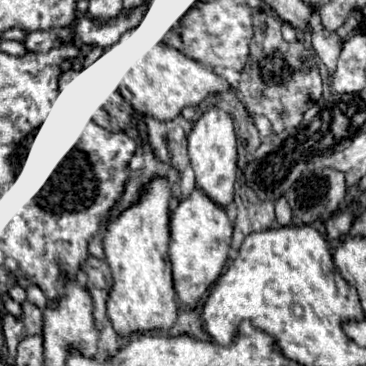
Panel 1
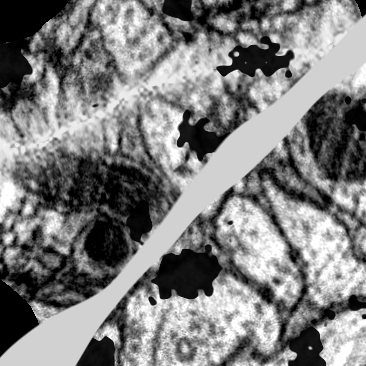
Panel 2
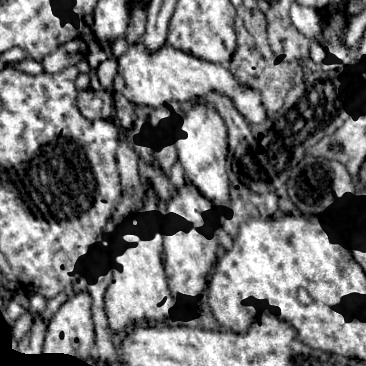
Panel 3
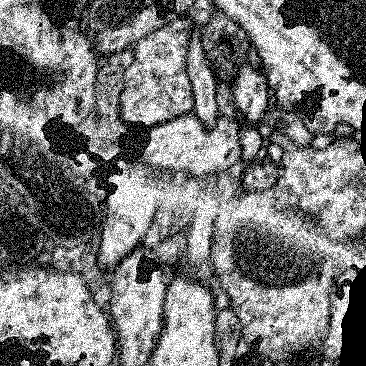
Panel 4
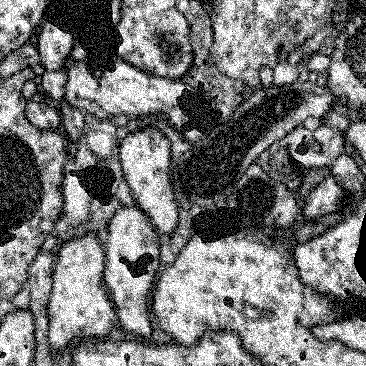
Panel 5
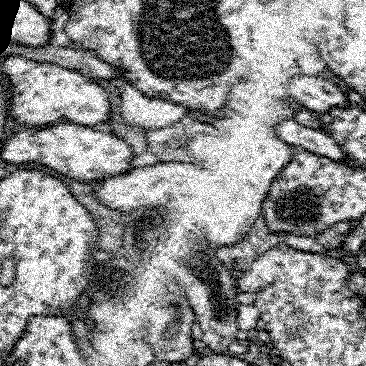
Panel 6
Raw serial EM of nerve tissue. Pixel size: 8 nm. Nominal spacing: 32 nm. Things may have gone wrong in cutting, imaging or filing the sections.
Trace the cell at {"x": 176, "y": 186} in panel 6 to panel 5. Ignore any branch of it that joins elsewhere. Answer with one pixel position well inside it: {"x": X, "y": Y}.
{"x": 146, "y": 153}

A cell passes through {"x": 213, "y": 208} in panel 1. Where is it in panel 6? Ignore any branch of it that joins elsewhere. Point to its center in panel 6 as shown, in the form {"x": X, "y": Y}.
{"x": 77, "y": 153}

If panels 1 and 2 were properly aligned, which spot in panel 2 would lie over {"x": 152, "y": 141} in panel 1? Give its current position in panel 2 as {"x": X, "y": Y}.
{"x": 228, "y": 96}

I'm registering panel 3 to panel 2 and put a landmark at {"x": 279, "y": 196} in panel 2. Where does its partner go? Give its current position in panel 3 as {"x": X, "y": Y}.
{"x": 146, "y": 200}

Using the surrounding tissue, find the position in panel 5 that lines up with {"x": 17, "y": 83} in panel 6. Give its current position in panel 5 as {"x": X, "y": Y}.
{"x": 75, "y": 338}

